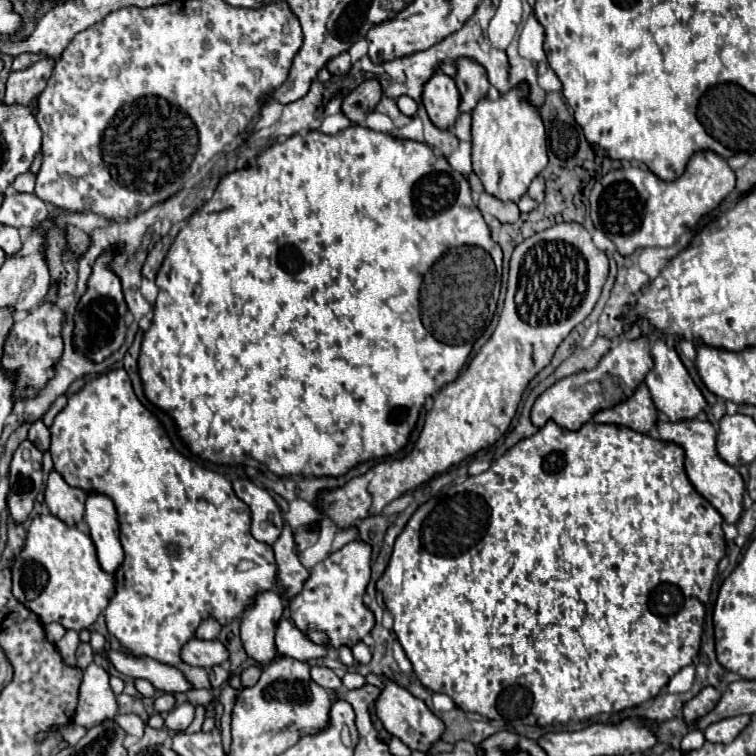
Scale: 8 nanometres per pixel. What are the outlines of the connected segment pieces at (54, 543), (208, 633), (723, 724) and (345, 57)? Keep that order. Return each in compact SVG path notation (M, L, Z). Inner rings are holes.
M54 515L34 517L26 545L12 565L12 593L22 605L32 609L42 623L60 623L64 629L80 631L98 619L114 589L114 577L100 567L88 535L64 525Z
M204 619L196 631L196 639L214 641L220 635L220 623L216 619Z
M736 715L736 717L728 717L728 719L722 719L718 723L712 723L706 727L704 731L704 737L706 741L710 743L732 743L738 733L750 723L750 717L748 715Z
M340 53L340 55L334 57L326 67L328 67L328 71L330 71L332 75L340 75L340 77L344 77L344 75L350 71L350 67L352 67L352 63L350 63L350 55L348 55L348 53Z

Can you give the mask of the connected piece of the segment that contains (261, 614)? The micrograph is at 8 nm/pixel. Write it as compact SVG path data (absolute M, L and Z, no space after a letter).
M274 591L256 597L256 605L252 605L252 609L246 609L242 615L240 637L244 649L248 657L260 663L262 667L280 657L274 637L276 637L276 623L282 617L284 617L284 605Z

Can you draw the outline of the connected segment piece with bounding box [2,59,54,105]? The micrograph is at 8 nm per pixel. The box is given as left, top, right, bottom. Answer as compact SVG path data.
M40 59L38 63L30 65L28 69L22 71L12 71L6 83L6 93L4 93L4 105L28 105L38 93L44 91L44 85L52 73L54 61L44 61Z

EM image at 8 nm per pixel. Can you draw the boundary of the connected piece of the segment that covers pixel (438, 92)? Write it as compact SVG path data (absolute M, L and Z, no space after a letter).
M436 73L436 77L424 85L424 107L438 129L452 129L460 115L460 91L454 79Z

